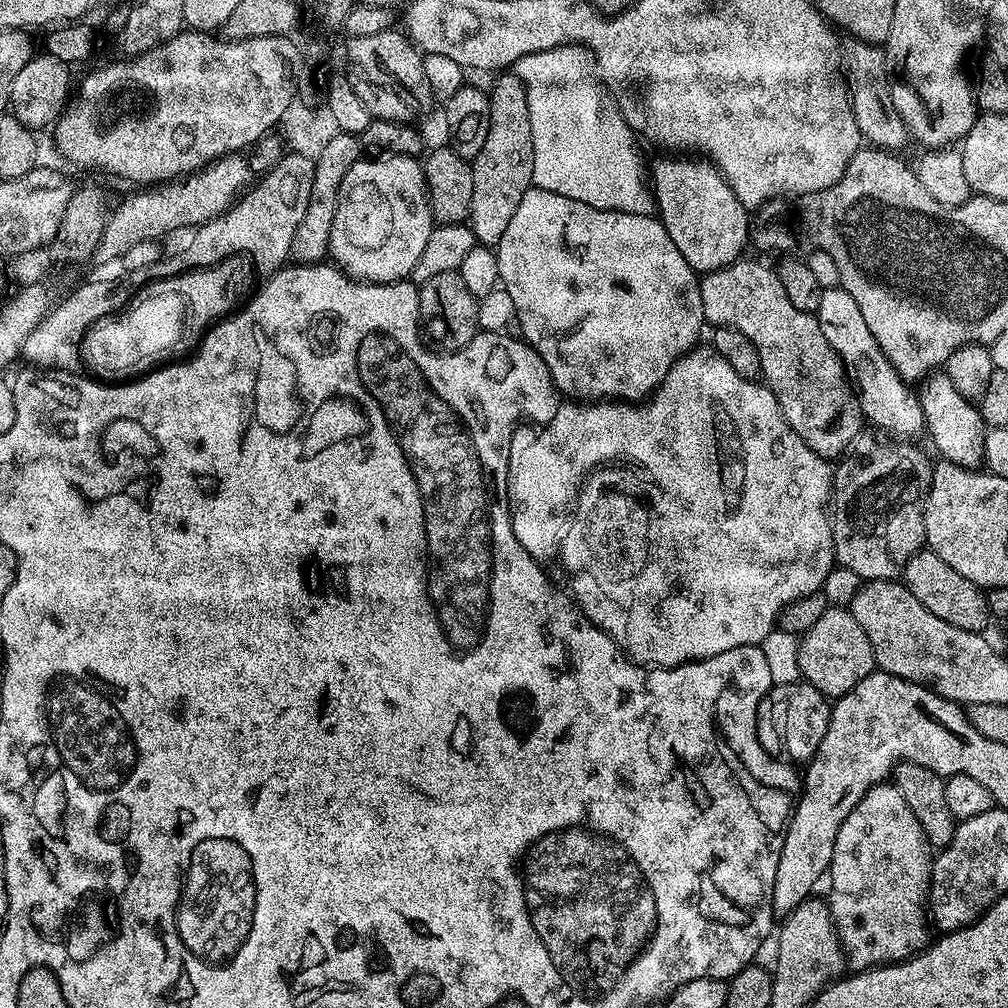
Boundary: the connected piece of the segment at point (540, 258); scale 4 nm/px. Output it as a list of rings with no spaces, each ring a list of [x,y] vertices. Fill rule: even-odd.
[[[531,187],[522,194],[522,202],[518,202],[518,210],[514,210],[514,218],[510,218],[510,226],[506,226],[506,234],[502,234],[500,243],[494,251],[498,258],[498,274],[500,284],[510,294],[516,311],[515,323],[520,324],[519,335],[546,362],[548,374],[555,391],[560,392],[572,402],[640,402],[651,397],[660,387],[676,362],[697,347],[700,327],[705,327],[702,310],[702,294],[698,274],[682,258],[682,250],[674,246],[670,234],[666,234],[664,223],[656,216],[642,214],[626,214],[625,212],[607,212],[594,206],[586,206],[582,202],[574,202],[574,198],[566,198],[562,194],[554,194],[550,190]]]

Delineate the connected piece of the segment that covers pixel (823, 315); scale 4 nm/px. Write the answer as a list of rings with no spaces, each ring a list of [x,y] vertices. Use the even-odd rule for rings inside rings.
[[[842,287],[826,288],[822,294],[822,303],[815,312],[816,321],[822,326],[822,334],[826,334],[826,342],[838,354],[848,376],[848,383],[856,393],[856,401],[860,403],[860,415],[868,420],[873,429],[881,433],[889,432],[889,437],[908,442],[919,432],[925,431],[924,415],[920,405],[920,397],[910,389],[909,381],[904,380],[898,370],[882,352],[882,346],[874,340],[870,326],[866,326],[866,318],[862,318],[862,310],[858,310],[858,302],[846,294]]]

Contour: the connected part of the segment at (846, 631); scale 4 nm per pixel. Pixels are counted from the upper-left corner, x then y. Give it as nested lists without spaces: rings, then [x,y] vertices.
[[[828,607],[826,614],[822,614],[799,641],[798,658],[801,677],[829,698],[845,696],[862,678],[877,671],[870,638],[866,638],[866,630],[858,626],[848,608]]]

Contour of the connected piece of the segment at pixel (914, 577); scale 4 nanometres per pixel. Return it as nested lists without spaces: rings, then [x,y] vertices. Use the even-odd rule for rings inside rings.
[[[930,550],[914,553],[910,562],[906,562],[902,582],[910,590],[910,594],[914,594],[914,598],[918,598],[918,602],[922,602],[922,606],[926,606],[930,614],[942,618],[942,622],[950,622],[950,626],[958,626],[967,632],[985,631],[984,627],[990,621],[987,595],[974,582],[970,582],[970,578],[962,578],[958,570],[946,566],[946,562],[938,558],[938,554]]]

